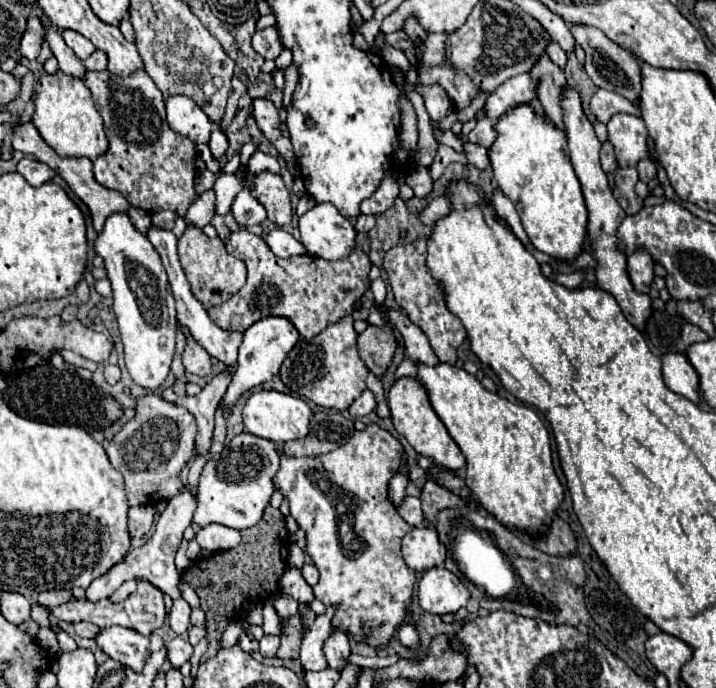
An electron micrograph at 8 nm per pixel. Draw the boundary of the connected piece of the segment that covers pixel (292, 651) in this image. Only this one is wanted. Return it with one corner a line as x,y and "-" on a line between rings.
300,616
288,618
286,624
282,624
284,634
280,636
282,644
278,648
278,658
298,658
298,650
300,650

